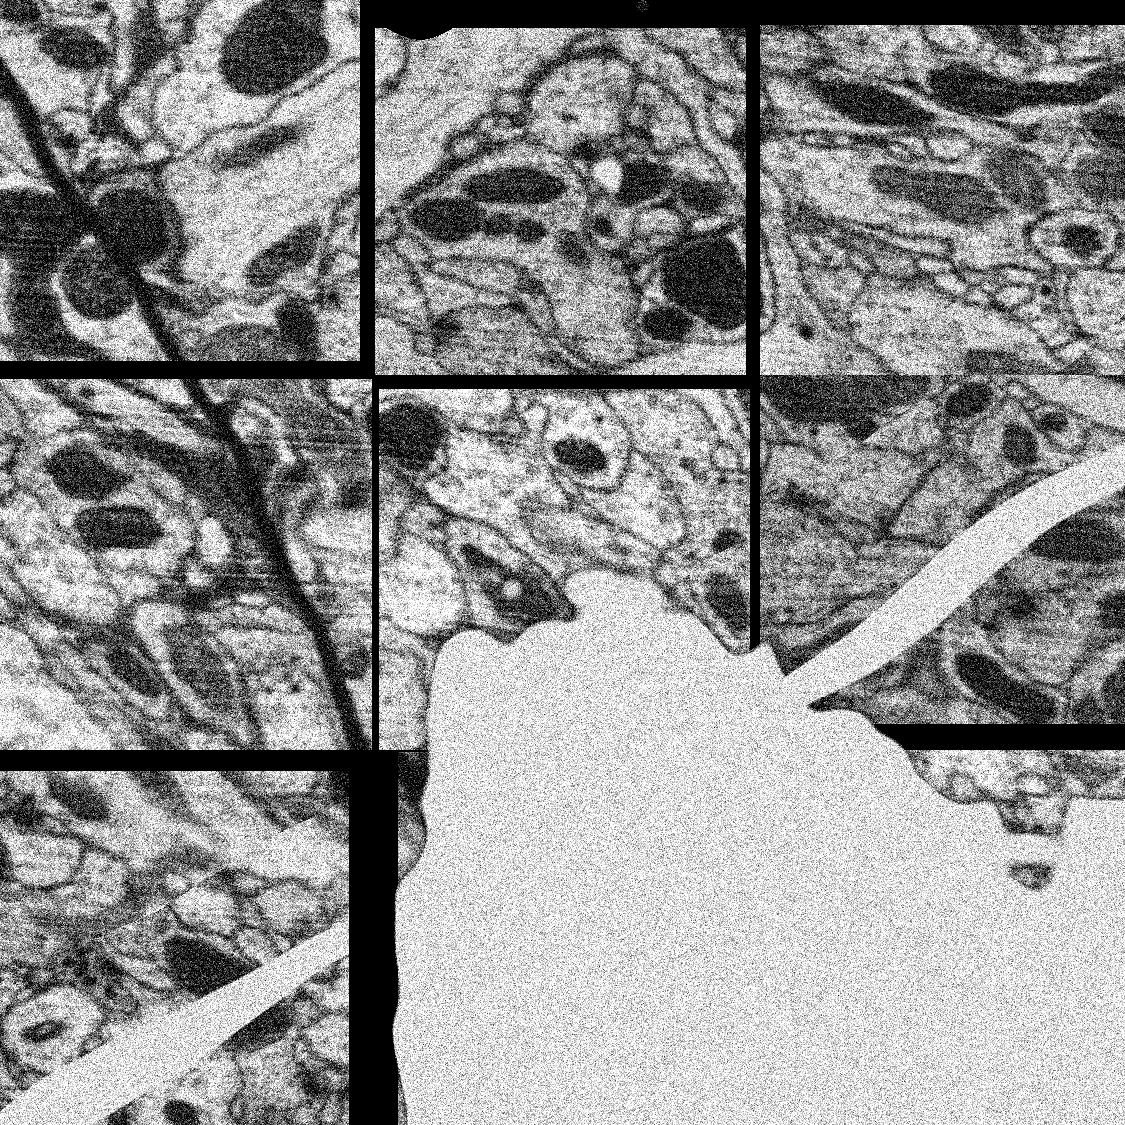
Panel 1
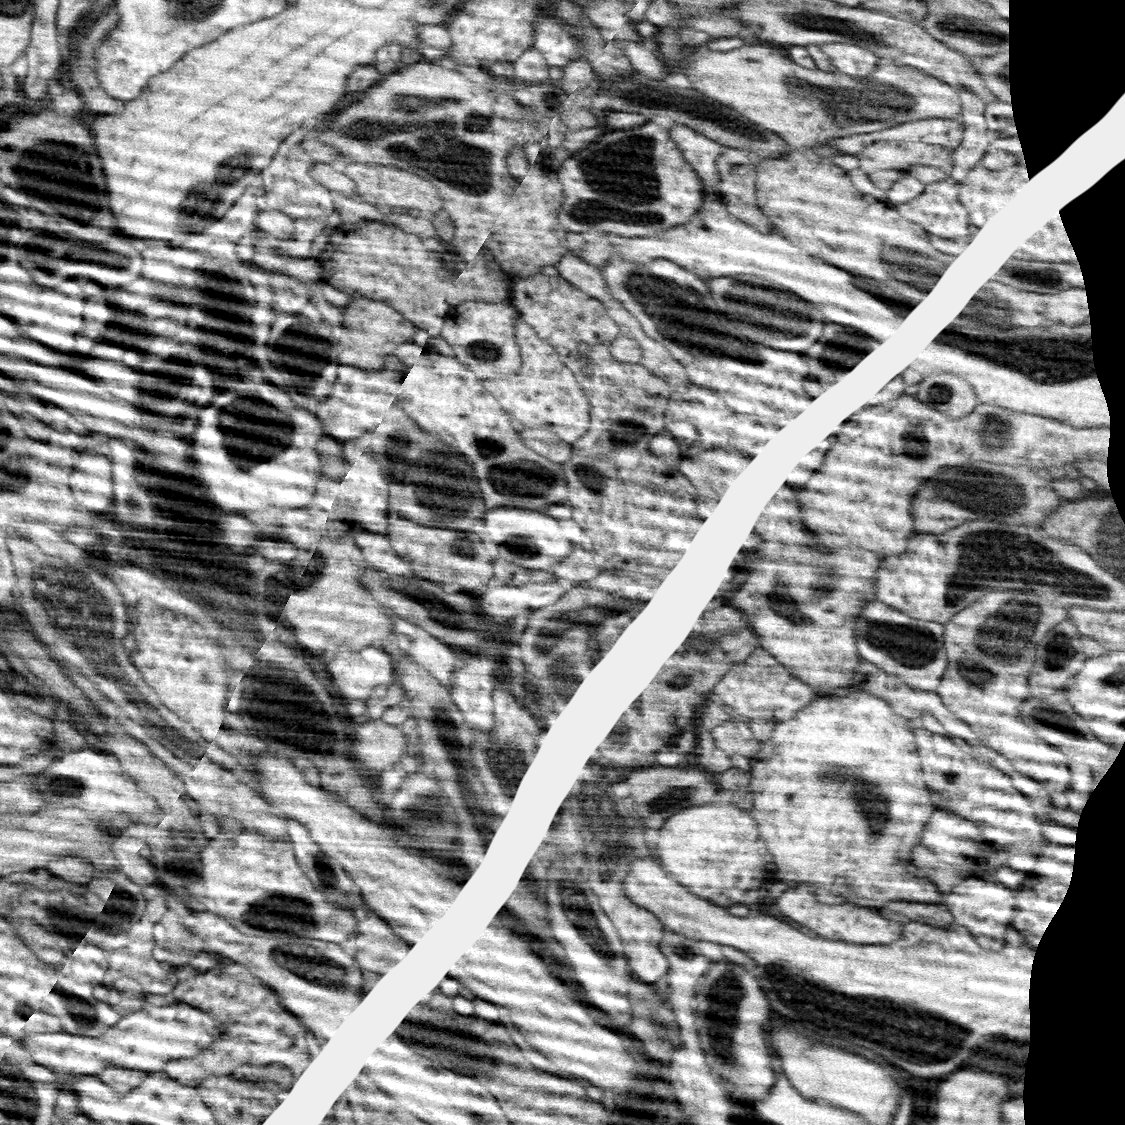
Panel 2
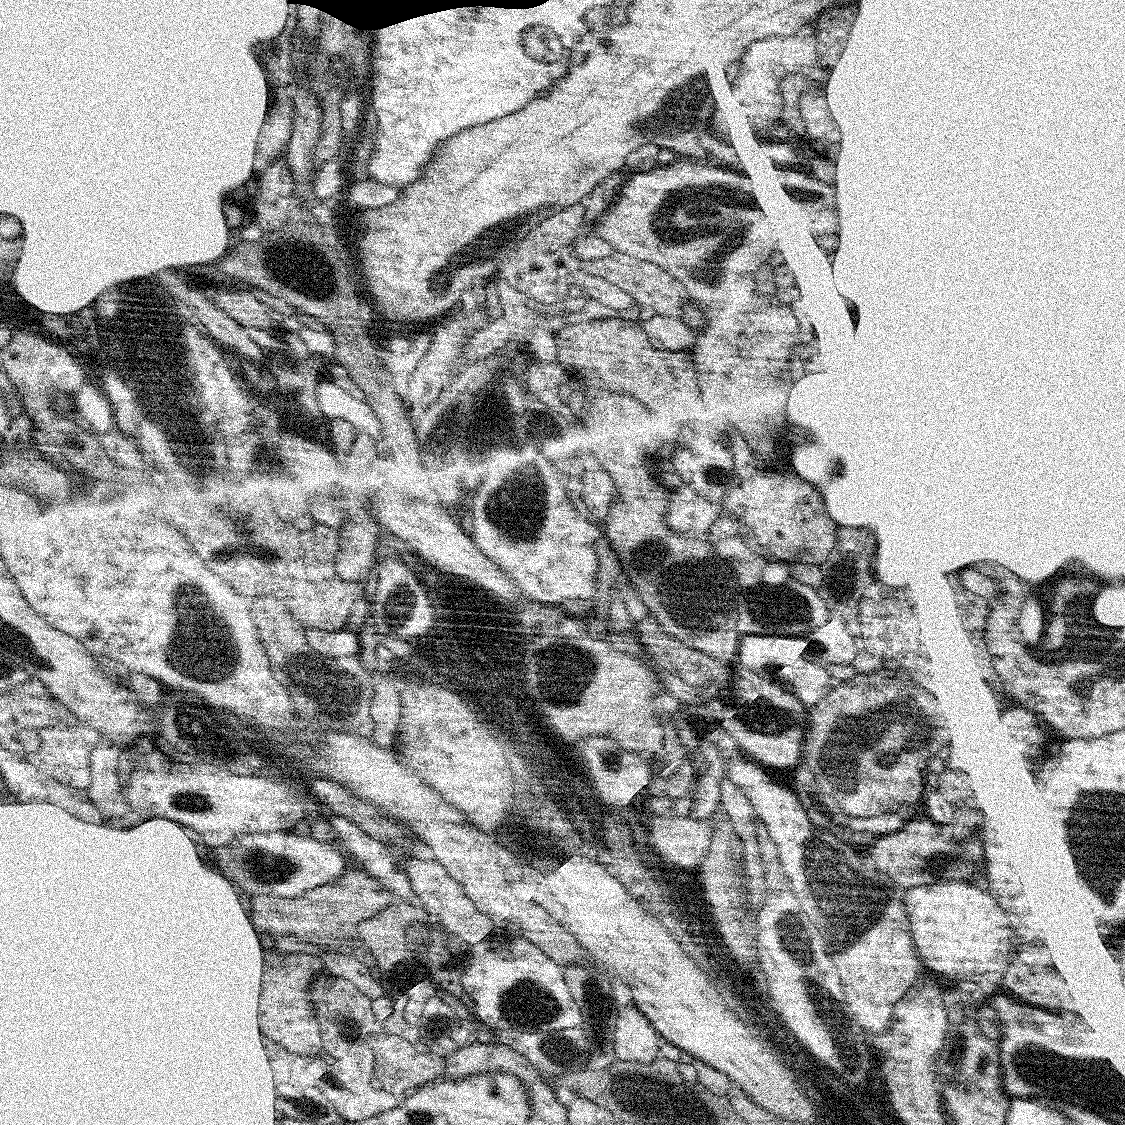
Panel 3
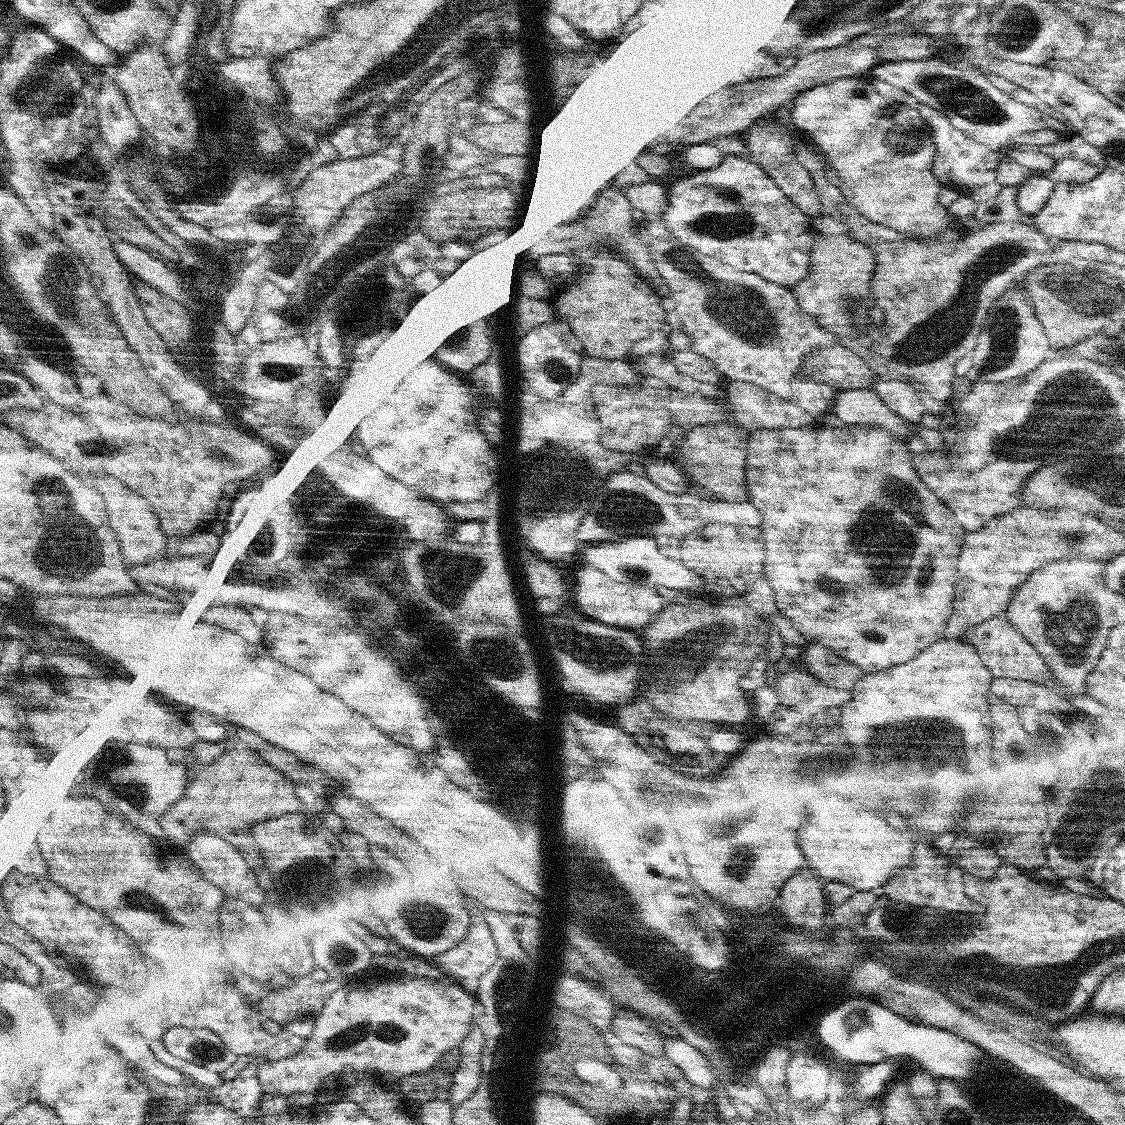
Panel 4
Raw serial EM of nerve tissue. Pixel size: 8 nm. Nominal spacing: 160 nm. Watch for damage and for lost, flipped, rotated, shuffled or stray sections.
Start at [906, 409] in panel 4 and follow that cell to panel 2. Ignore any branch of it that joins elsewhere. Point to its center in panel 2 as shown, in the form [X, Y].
[674, 306]

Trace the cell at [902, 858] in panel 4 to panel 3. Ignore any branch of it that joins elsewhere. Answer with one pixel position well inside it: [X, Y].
[964, 936]

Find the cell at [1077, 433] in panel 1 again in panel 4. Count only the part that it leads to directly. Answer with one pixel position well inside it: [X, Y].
[1011, 342]

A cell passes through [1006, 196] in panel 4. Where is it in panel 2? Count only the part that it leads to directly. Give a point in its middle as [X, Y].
[938, 209]

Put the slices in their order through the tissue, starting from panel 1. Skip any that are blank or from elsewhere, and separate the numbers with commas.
1, 2, 3, 4

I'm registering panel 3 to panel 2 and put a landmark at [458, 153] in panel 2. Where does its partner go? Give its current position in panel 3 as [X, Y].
[698, 249]

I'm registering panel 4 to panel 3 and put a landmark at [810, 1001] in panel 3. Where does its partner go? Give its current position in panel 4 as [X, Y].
[672, 914]

